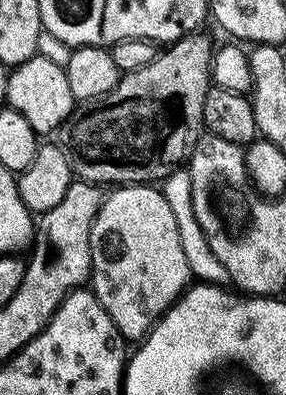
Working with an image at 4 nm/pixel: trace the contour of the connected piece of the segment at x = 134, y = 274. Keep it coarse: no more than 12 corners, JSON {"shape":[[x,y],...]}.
{"shape":[[122,185],[91,227],[91,288],[137,343],[189,288],[164,192]]}

